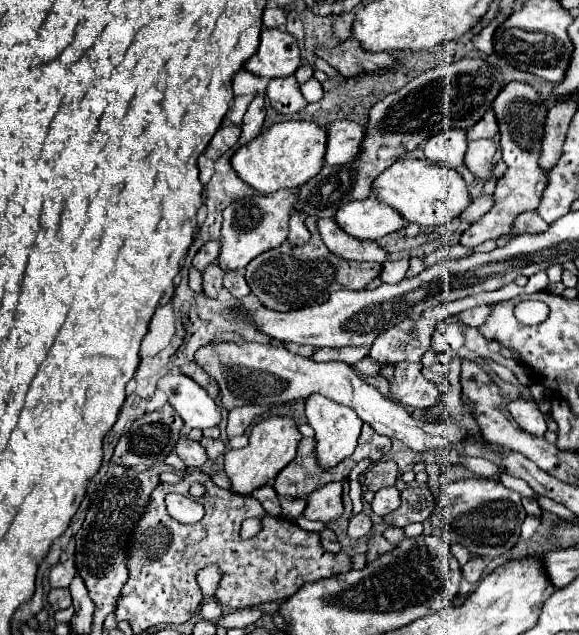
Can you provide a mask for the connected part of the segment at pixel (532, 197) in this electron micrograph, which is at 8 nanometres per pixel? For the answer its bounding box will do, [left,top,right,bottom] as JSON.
[461,80,549,248]

